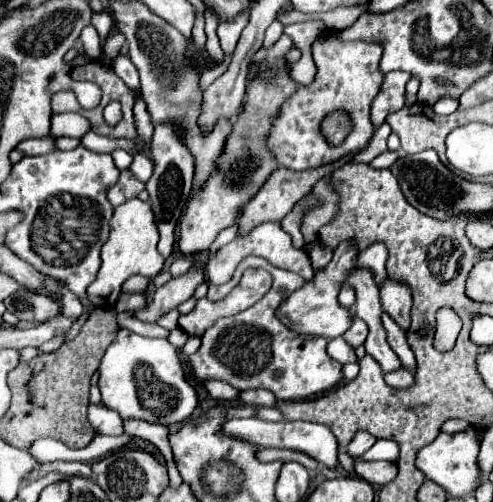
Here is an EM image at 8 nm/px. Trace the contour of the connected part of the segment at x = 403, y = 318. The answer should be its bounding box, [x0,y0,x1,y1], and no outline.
[380,279,412,329]

